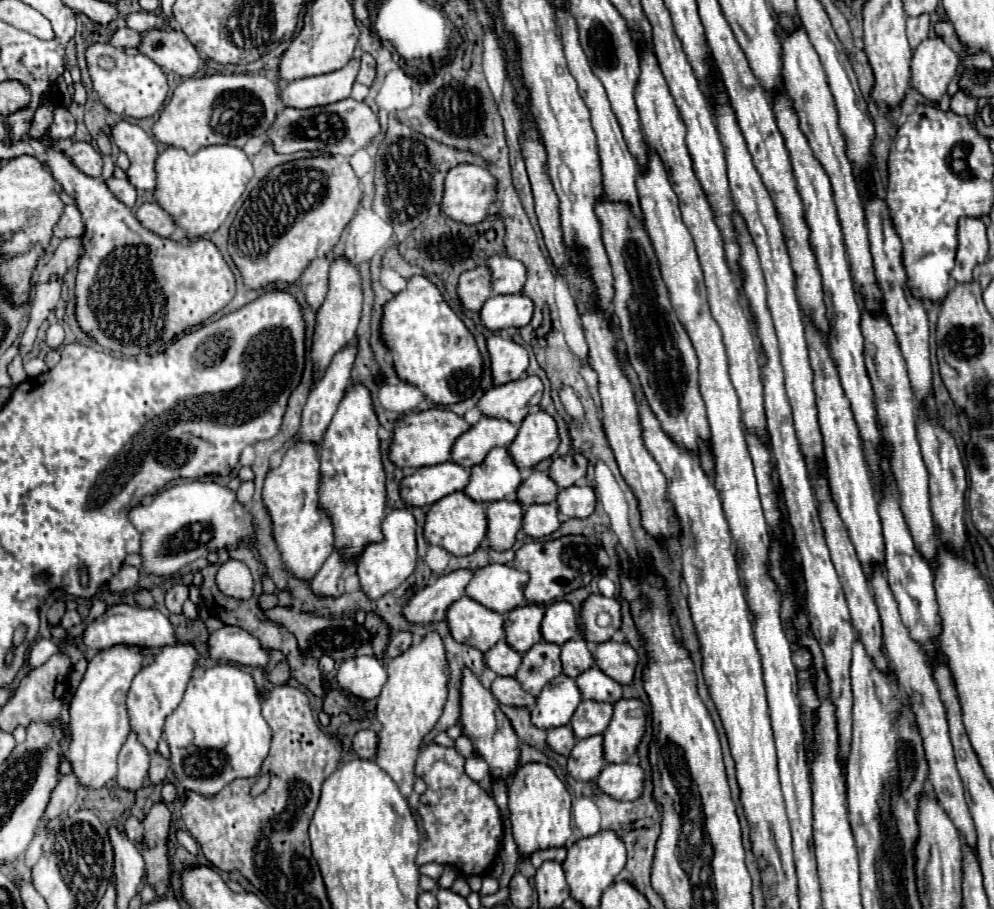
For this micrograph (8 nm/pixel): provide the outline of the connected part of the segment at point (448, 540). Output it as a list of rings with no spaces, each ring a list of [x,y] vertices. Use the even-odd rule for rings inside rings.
[[[464,492],[448,494],[448,498],[442,498],[436,502],[428,514],[426,514],[426,524],[424,524],[424,536],[430,544],[446,548],[454,556],[468,556],[472,554],[480,542],[486,538],[488,532],[488,516],[486,516],[486,506],[468,498]]]

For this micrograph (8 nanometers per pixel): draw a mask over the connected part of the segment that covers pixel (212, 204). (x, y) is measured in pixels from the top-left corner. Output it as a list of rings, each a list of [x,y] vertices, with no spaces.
[[[224,144],[224,146],[202,148],[196,154],[188,154],[184,148],[168,146],[156,160],[156,174],[158,174],[158,178],[156,178],[158,184],[154,190],[156,202],[174,218],[176,226],[188,230],[190,238],[196,238],[196,236],[212,234],[222,226],[222,222],[230,214],[236,200],[242,196],[242,192],[244,192],[244,188],[246,188],[246,184],[254,172],[252,172],[252,162],[248,160],[248,156],[244,154],[242,148]]]

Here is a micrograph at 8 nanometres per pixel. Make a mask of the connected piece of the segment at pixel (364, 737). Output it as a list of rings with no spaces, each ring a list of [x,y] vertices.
[[[360,730],[354,736],[354,752],[360,758],[374,760],[376,752],[378,752],[378,734],[374,730]]]

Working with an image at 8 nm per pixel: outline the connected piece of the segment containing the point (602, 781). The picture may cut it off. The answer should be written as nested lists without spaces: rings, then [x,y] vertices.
[[[630,762],[606,764],[598,776],[598,786],[616,800],[636,800],[640,794],[644,794],[644,768]]]

